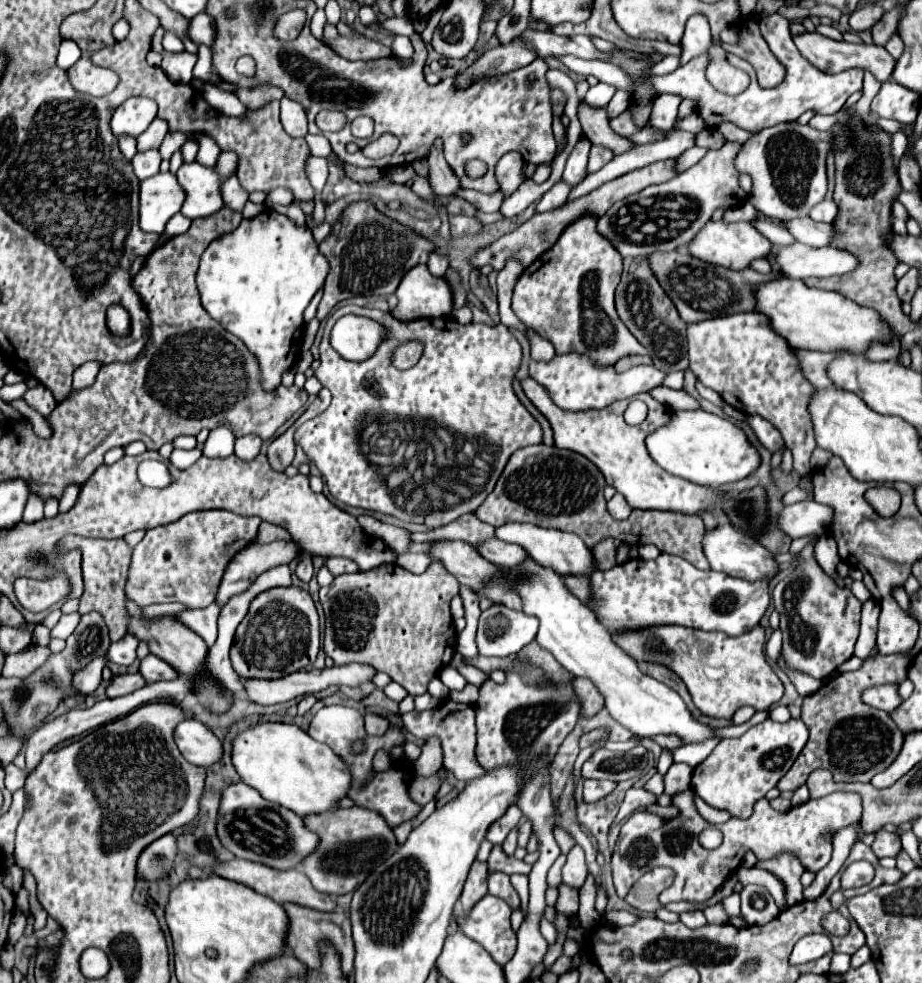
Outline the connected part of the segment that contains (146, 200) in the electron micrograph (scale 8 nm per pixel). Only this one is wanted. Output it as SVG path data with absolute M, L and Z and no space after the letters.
M170 172L140 182L140 228L162 234L166 222L180 210L184 190Z

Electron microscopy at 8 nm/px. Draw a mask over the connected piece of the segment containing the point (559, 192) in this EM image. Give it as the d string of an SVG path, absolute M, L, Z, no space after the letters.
M564 182L554 184L536 204L536 212L542 214L542 212L550 212L550 210L556 210L556 208L564 206L564 202L568 198L568 192L570 192L570 186L566 186Z

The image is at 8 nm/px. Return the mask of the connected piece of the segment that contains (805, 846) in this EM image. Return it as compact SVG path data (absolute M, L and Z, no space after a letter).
M690 792L676 794L674 804L680 808L680 816L676 820L664 822L652 812L638 810L622 824L612 856L612 876L620 898L626 898L634 882L644 872L652 870L654 866L670 866L676 872L676 880L674 886L660 894L660 902L706 902L716 894L728 874L732 874L740 866L746 850L756 852L758 860L790 852L800 858L806 870L818 872L830 862L832 854L832 838L824 838L824 834L836 834L838 828L860 820L862 814L862 796L856 792L832 792L828 796L808 800L806 804L796 806L788 812L776 812L768 804L768 800L762 798L756 802L754 814L750 818L730 818L730 822L722 824L724 842L720 844L720 848L706 850L700 846L698 834L710 824L696 812Z

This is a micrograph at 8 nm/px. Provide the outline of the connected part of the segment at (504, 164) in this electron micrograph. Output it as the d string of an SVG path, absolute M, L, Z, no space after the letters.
M509 152L502 156L495 168L495 175L499 175L499 185L501 190L510 196L522 182L522 156L518 152Z

